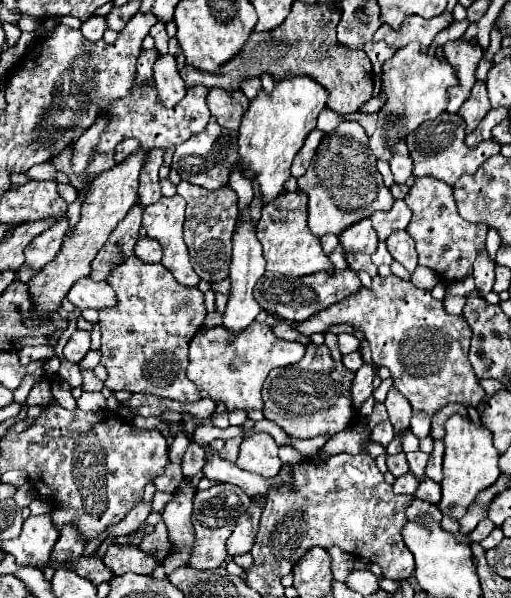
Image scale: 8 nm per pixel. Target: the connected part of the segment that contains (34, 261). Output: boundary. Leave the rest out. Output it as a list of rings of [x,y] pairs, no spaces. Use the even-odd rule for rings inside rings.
[[[68,215],[62,217],[60,221],[56,221],[56,225],[52,225],[44,233],[40,233],[36,239],[32,239],[28,243],[28,247],[24,249],[24,257],[26,257],[24,265],[38,271],[48,261],[52,261],[56,257],[60,245],[62,245],[66,229],[68,229]]]

